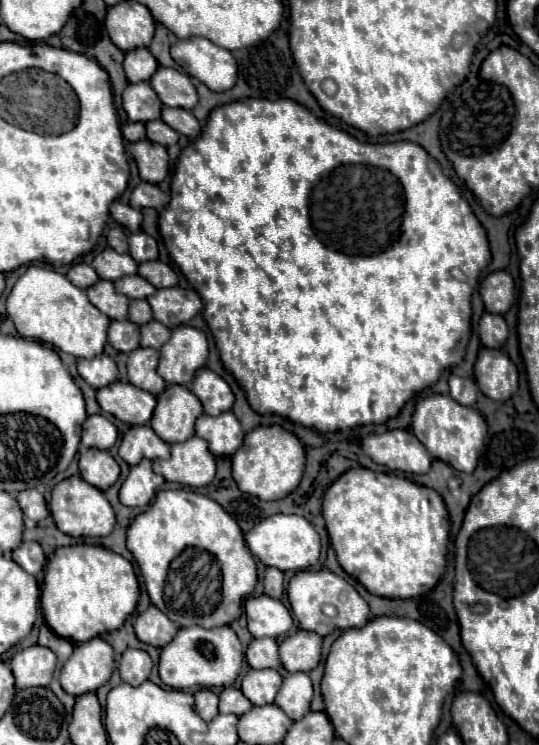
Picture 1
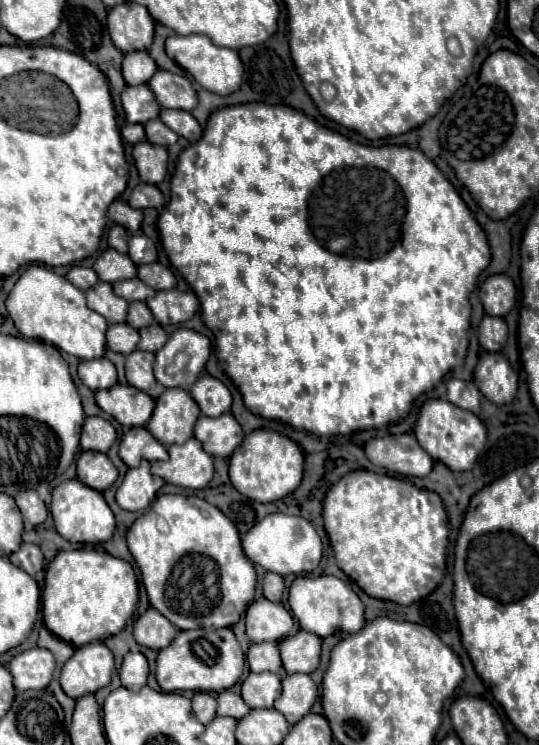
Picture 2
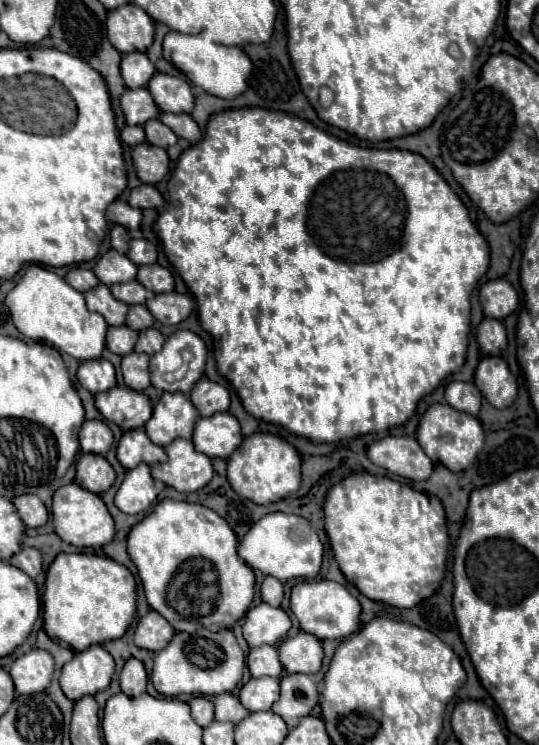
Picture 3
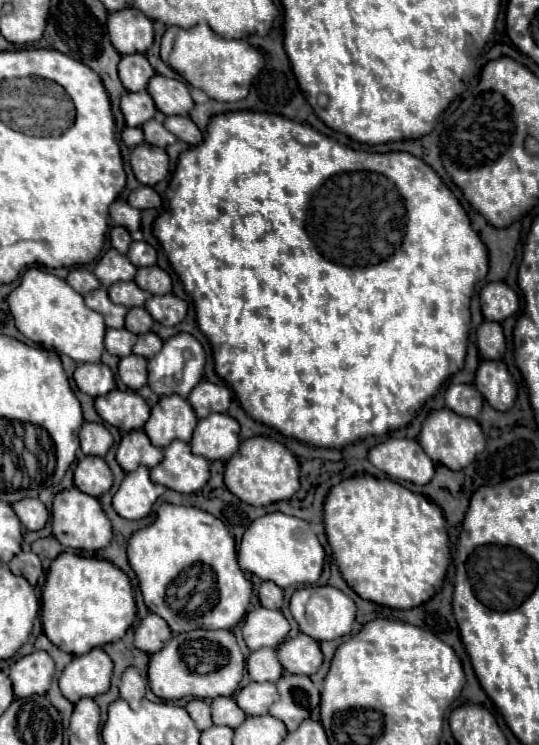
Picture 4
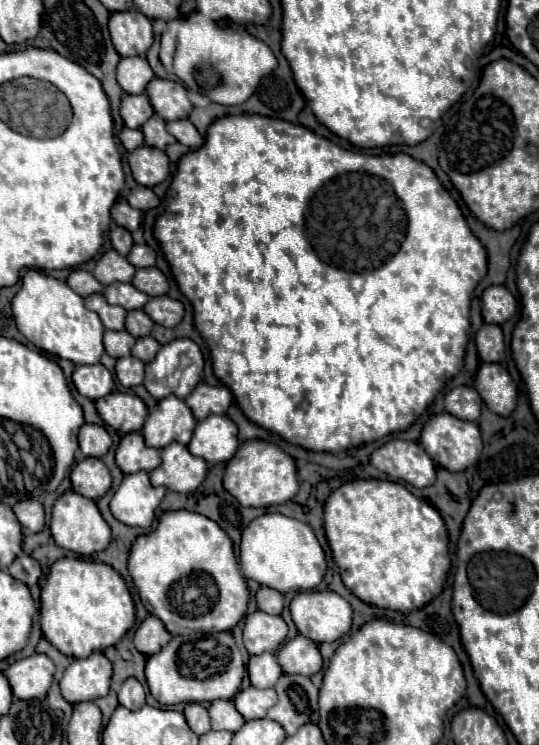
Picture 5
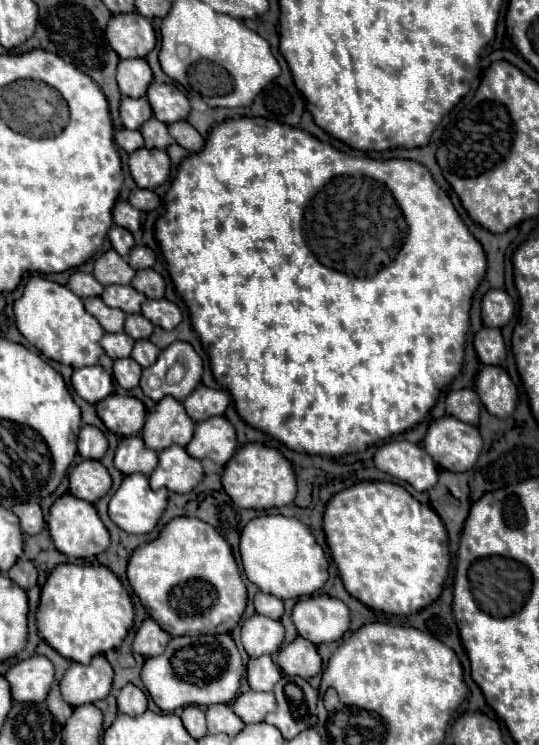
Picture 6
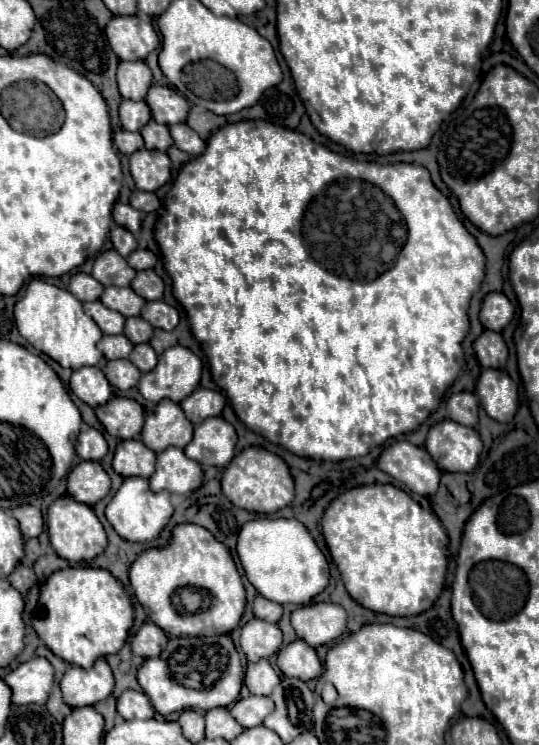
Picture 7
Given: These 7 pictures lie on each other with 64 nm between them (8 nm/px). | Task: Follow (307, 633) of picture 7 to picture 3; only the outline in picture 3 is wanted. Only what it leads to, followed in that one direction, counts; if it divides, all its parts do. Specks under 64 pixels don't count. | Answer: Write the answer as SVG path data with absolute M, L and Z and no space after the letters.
M306 580L298 582L290 594L290 608L300 622L300 628L318 640L344 638L358 630L360 626L360 604L358 600L338 582L332 580Z

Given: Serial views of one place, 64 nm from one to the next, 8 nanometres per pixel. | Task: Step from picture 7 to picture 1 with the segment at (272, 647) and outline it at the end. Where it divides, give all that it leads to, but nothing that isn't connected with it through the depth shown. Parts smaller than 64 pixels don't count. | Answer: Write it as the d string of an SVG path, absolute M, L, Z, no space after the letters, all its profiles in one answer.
M258 596L246 600L248 630L254 638L278 638L292 628L292 616L280 600Z

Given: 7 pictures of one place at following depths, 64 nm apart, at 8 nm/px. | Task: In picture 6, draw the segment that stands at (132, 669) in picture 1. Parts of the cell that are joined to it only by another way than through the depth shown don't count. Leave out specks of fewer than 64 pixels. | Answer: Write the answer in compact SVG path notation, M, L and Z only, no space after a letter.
M128 684L118 692L118 710L128 716L140 716L148 710L148 698L140 688Z

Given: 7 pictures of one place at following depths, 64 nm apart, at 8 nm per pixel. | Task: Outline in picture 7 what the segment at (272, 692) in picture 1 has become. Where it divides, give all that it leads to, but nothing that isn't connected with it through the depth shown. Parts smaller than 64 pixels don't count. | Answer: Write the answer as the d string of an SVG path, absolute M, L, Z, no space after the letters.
M248 696L244 700L238 700L234 706L230 706L230 714L242 728L260 726L272 710L274 704L266 696Z

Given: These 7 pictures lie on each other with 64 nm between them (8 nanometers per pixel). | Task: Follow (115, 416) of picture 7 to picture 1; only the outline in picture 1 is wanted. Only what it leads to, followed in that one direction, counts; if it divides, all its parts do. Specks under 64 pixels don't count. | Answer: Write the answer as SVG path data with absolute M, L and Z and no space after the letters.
M114 382L98 390L98 404L104 412L130 426L148 424L156 406L156 396L132 384Z

